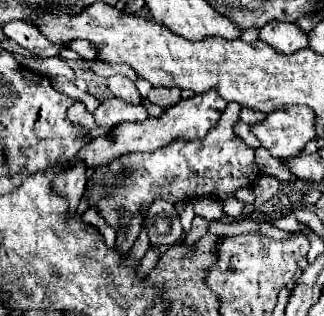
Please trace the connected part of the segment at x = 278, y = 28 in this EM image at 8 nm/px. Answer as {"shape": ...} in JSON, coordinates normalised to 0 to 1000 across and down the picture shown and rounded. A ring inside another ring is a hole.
{"shape":[[[827,73],[802,92],[796,111],[815,136],[833,136],[846,161],[870,174],[901,174],[938,149],[951,149],[951,111],[920,92],[907,73]]]}

